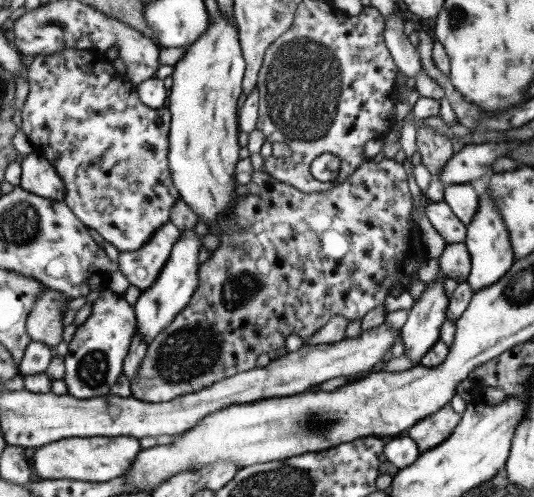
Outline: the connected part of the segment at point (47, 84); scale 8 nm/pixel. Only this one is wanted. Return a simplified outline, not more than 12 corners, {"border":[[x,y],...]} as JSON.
{"border":[[105,55],[27,61],[21,130],[117,251],[169,221],[166,107]]}

